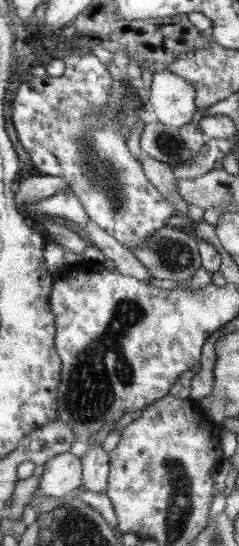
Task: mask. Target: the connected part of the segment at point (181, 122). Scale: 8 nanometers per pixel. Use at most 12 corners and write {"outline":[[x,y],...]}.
{"outline":[[153,73],[147,99],[156,118],[180,129],[194,118],[195,90]]}

